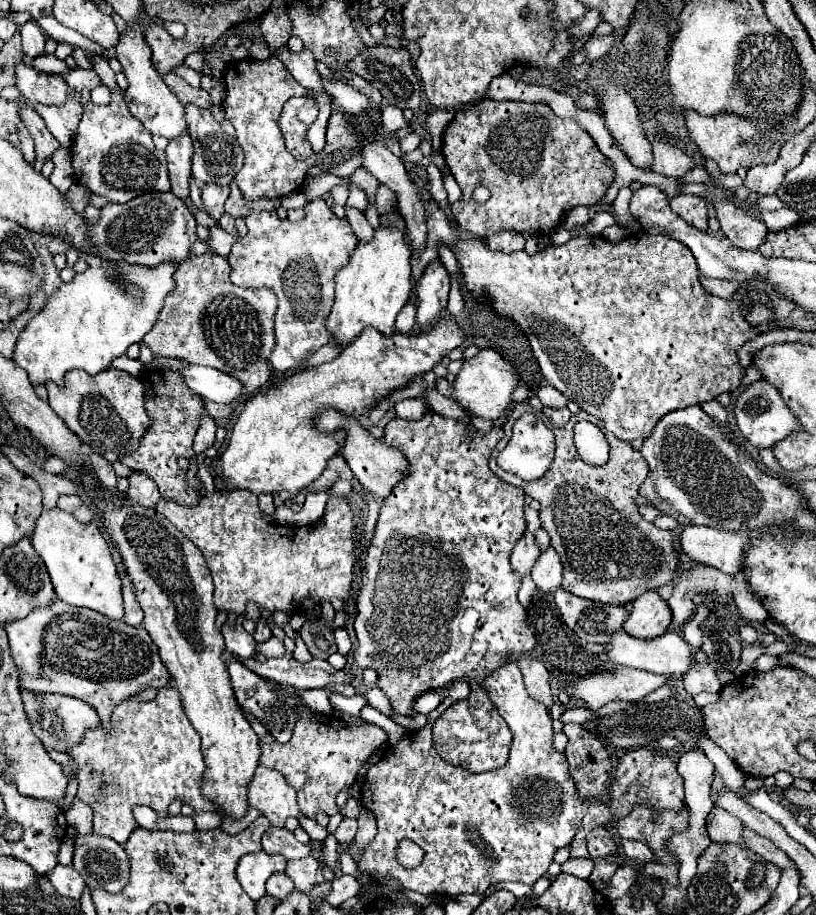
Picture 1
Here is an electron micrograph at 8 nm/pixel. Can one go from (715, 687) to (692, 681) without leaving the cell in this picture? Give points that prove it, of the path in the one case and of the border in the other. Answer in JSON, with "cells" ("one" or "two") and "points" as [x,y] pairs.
{"cells":"one","points":[[697,679]]}

